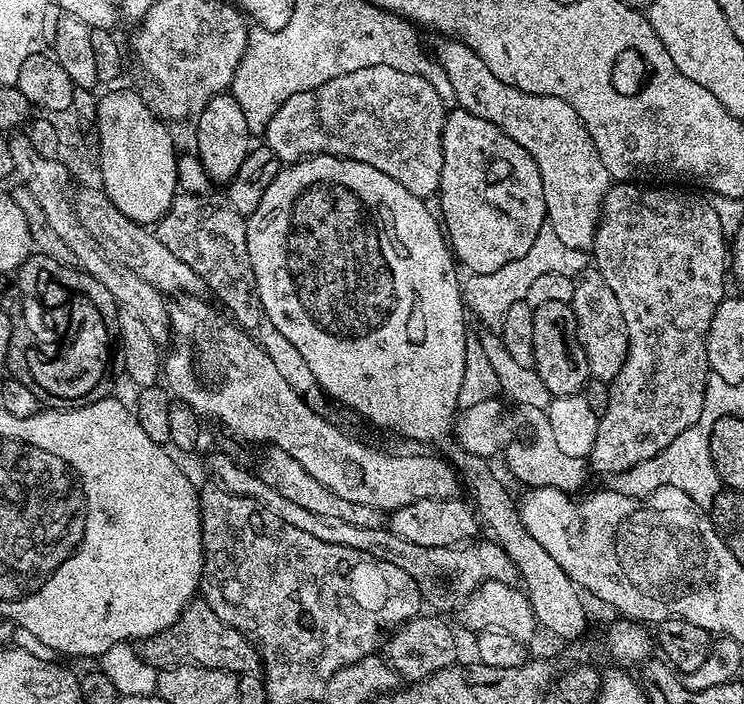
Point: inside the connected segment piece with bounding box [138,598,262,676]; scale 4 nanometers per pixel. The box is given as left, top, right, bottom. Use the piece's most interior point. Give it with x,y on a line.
198,636

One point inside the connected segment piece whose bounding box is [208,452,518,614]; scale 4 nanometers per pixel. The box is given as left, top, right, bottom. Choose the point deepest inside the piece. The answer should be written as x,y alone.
445,577

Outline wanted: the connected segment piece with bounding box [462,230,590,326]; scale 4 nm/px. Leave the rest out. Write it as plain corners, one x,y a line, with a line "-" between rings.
545,230
534,238
534,246
530,246
528,253
506,266
502,270
494,270
490,274
472,274
463,281
462,295
467,311
472,312
481,320
484,326
498,326
506,318
506,310
510,306
526,301
526,290
530,290
532,283
541,274
566,274
577,277
589,267
590,256
587,251
577,250
566,246
558,234

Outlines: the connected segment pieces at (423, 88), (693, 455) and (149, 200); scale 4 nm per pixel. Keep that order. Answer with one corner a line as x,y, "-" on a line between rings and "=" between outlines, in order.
379,64
378,66
366,66
362,70
354,70
350,74
342,74
314,90
302,90
298,94
294,94
282,106
278,106
274,118
270,118
270,122
264,127
262,139
267,148
285,165
295,164
298,160
307,160
309,156
341,156
354,162
366,162
366,166
374,166
374,170
382,170
382,174
390,174
390,178
394,178
394,182
402,182
402,186
406,186
406,190
410,190
410,194
429,198
428,196
435,197
439,193
442,182
442,166
444,165
442,162
442,130
445,115
446,105
443,98
438,94
438,90
434,90
434,86
430,86
430,82
426,82
424,76
406,74
402,70
394,70
394,66
389,64
=
704,397
698,421
678,434
678,437
654,458
639,463
630,470
613,473
609,477
611,491
622,494
623,497
642,500
660,488
673,486
674,489
682,490
699,508
711,509
714,498
722,491
722,485
710,456
710,433
715,422
726,416
726,412
720,412
720,408
716,408
716,400
707,400
=
113,87
97,102
94,129
100,135
98,163
102,191
134,222
155,225
170,210
172,199
178,195
178,149
172,141
167,123
152,111
152,105
132,88

